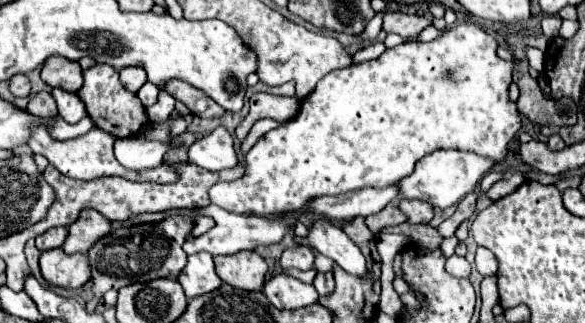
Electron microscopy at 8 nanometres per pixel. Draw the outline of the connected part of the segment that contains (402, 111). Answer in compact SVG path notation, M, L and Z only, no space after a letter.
M460 23L452 29L446 29L444 35L436 41L430 43L404 43L398 45L394 49L386 49L380 57L372 59L372 61L364 61L364 63L354 63L346 69L336 69L332 73L328 73L318 85L316 89L310 93L308 99L304 99L300 103L300 111L296 117L292 117L288 123L280 125L278 129L272 129L270 133L266 133L266 137L262 137L246 155L248 167L246 167L246 175L238 181L232 183L218 183L210 189L210 201L216 203L218 207L230 211L230 213L252 213L252 215L270 215L270 213L282 213L282 211L294 211L300 209L308 199L312 197L322 197L322 195L338 195L338 193L348 193L354 189L364 189L364 187L384 187L384 185L394 185L400 179L408 177L414 171L414 165L428 153L436 151L436 149L474 149L474 153L482 153L486 157L494 157L496 161L504 159L506 151L508 151L508 143L516 137L518 129L522 127L522 115L516 109L516 103L510 101L508 97L508 89L512 83L512 61L504 61L496 55L496 39L492 35L488 35L482 27L478 27L476 23Z

